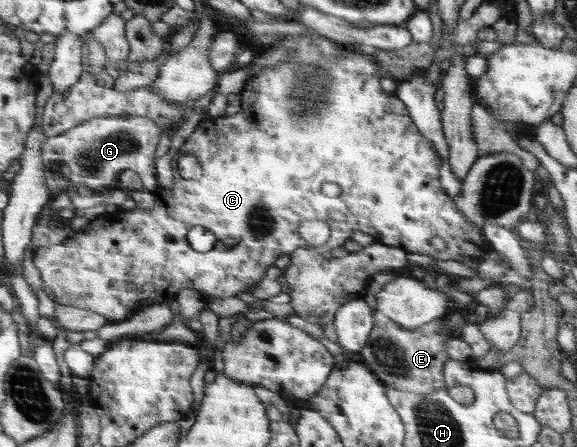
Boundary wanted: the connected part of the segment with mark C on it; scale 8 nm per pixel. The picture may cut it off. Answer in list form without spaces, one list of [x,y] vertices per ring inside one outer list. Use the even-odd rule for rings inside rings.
[[[307,38],[304,42],[299,43],[293,53],[289,55],[289,59],[281,65],[277,65],[275,69],[263,69],[259,75],[248,78],[240,92],[241,110],[231,116],[217,116],[216,118],[207,117],[201,119],[196,125],[195,131],[191,133],[184,141],[177,142],[174,147],[175,159],[172,160],[173,171],[173,186],[165,189],[157,186],[151,191],[155,206],[153,208],[143,208],[139,206],[133,210],[106,211],[104,214],[98,215],[93,219],[86,228],[76,232],[76,236],[68,238],[60,245],[39,247],[35,249],[34,263],[40,270],[43,286],[47,295],[55,302],[62,306],[76,306],[81,310],[89,309],[92,313],[97,313],[99,316],[107,317],[111,322],[121,322],[130,319],[139,310],[142,309],[143,303],[153,302],[156,304],[166,304],[173,302],[181,289],[194,289],[201,294],[203,301],[207,303],[210,298],[227,299],[237,297],[241,293],[249,292],[259,281],[265,278],[265,272],[269,267],[275,265],[279,257],[284,255],[289,256],[296,252],[299,248],[310,247],[308,243],[300,237],[297,229],[301,221],[305,219],[317,221],[325,221],[331,228],[329,240],[319,251],[330,252],[331,249],[339,248],[353,236],[353,231],[359,229],[371,235],[376,242],[390,247],[401,248],[404,251],[417,254],[425,254],[434,259],[442,261],[459,261],[465,260],[466,263],[476,264],[484,255],[493,251],[490,248],[489,241],[479,234],[470,224],[467,224],[467,217],[457,209],[455,201],[451,196],[448,196],[441,183],[439,183],[439,153],[435,149],[433,143],[419,133],[418,127],[411,119],[410,111],[406,105],[396,96],[395,93],[387,93],[381,87],[382,73],[369,55],[361,55],[352,50],[339,50],[339,55],[336,58],[329,59],[324,53]],[[191,153],[197,157],[203,169],[203,175],[193,179],[183,179],[177,171],[176,159],[183,154]],[[323,182],[335,182],[341,188],[341,194],[337,197],[329,197],[323,195],[321,185]],[[331,211],[341,211],[345,214],[345,221],[335,221],[329,216]],[[193,227],[203,227],[209,229],[216,236],[217,244],[213,249],[206,253],[195,252],[190,249],[186,236],[189,229]],[[440,237],[445,241],[445,249],[439,251],[431,245],[431,239]],[[233,239],[233,247],[226,247],[223,241]]]

